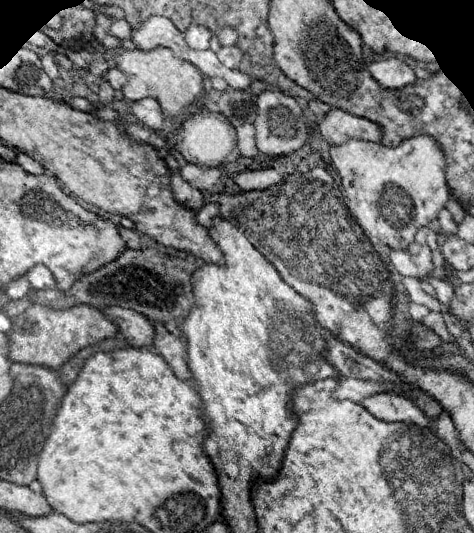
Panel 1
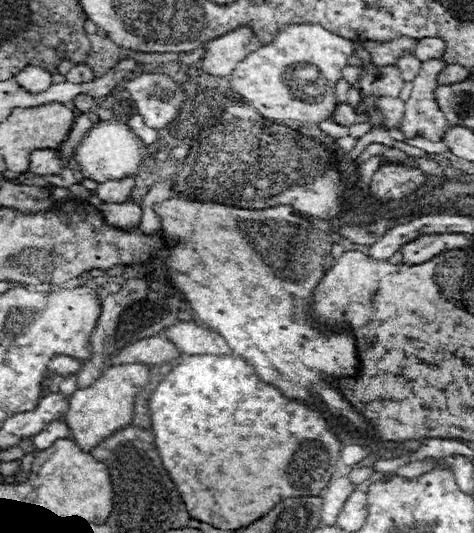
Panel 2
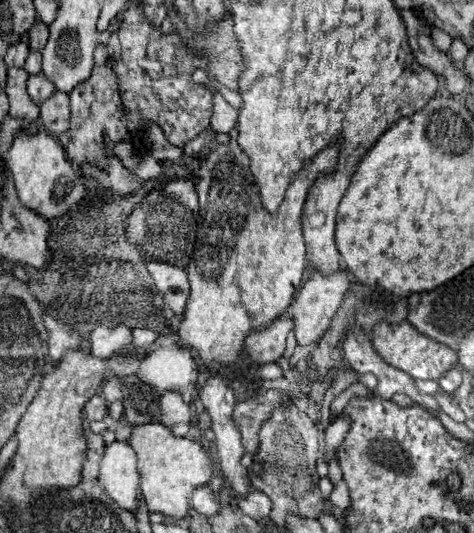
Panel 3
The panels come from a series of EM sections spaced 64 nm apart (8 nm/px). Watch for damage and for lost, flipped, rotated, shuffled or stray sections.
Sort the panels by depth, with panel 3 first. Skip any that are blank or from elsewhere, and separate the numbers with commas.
3, 2, 1

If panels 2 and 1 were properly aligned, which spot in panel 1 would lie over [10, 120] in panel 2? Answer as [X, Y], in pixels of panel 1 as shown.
[147, 55]

